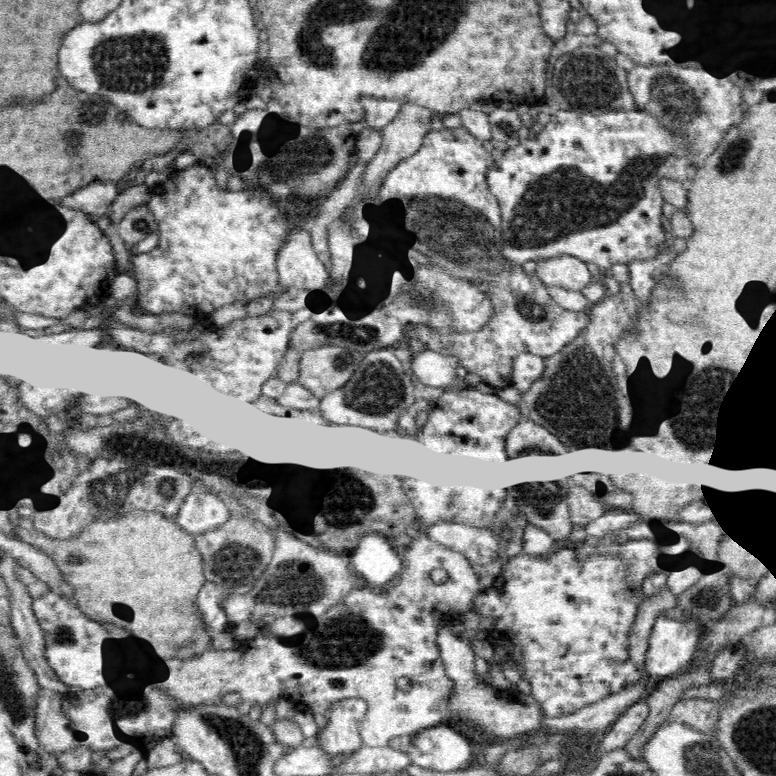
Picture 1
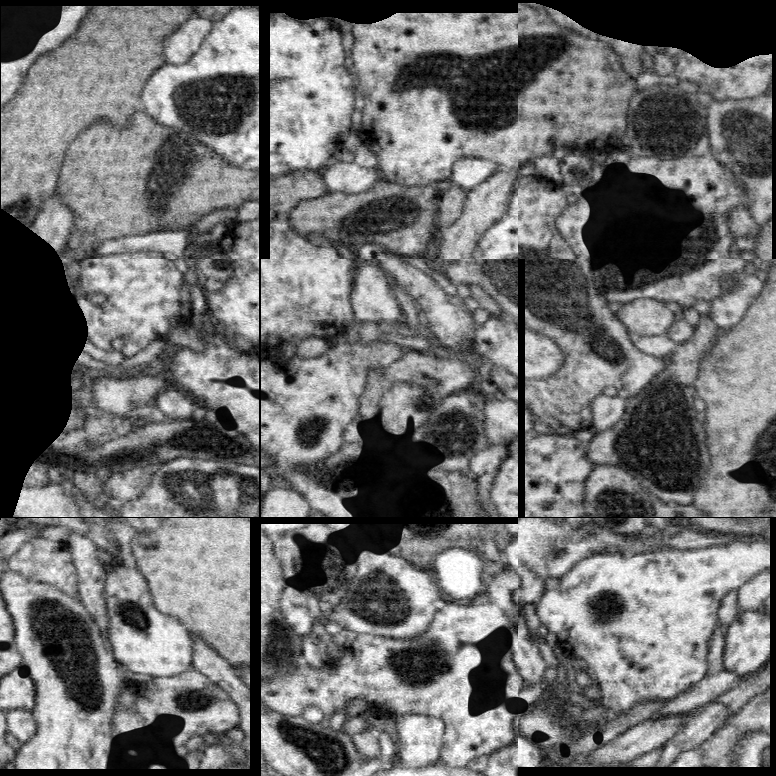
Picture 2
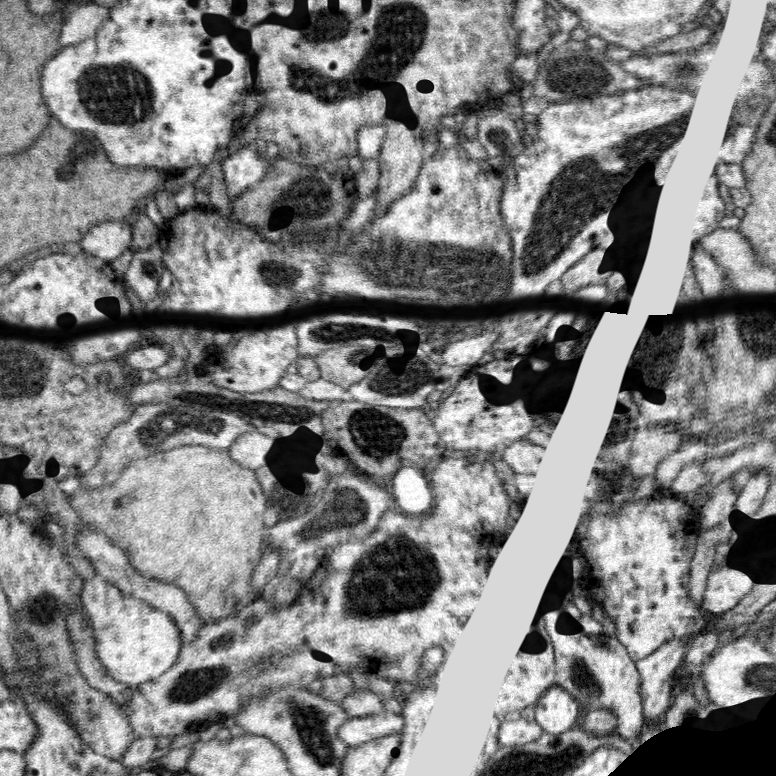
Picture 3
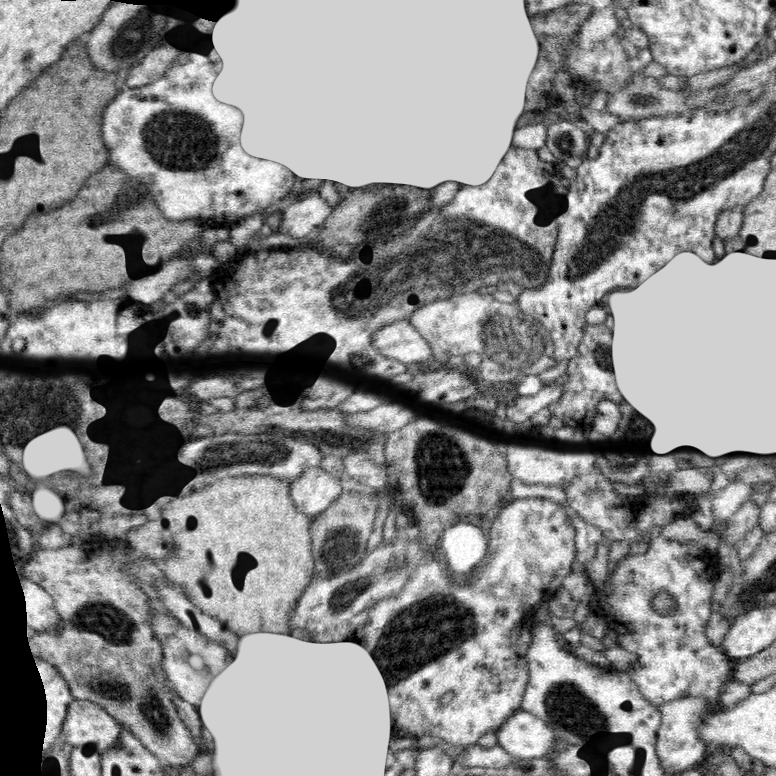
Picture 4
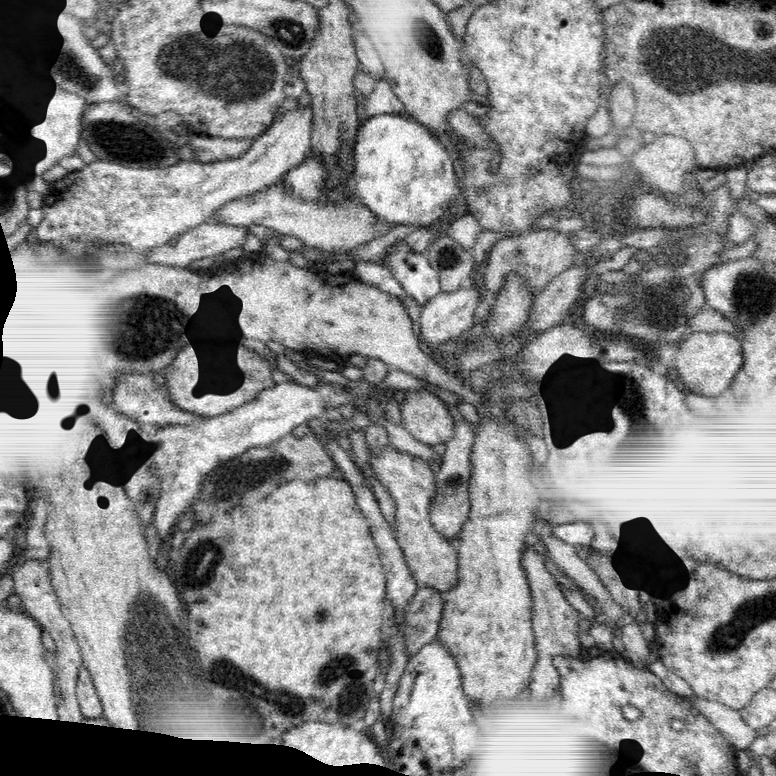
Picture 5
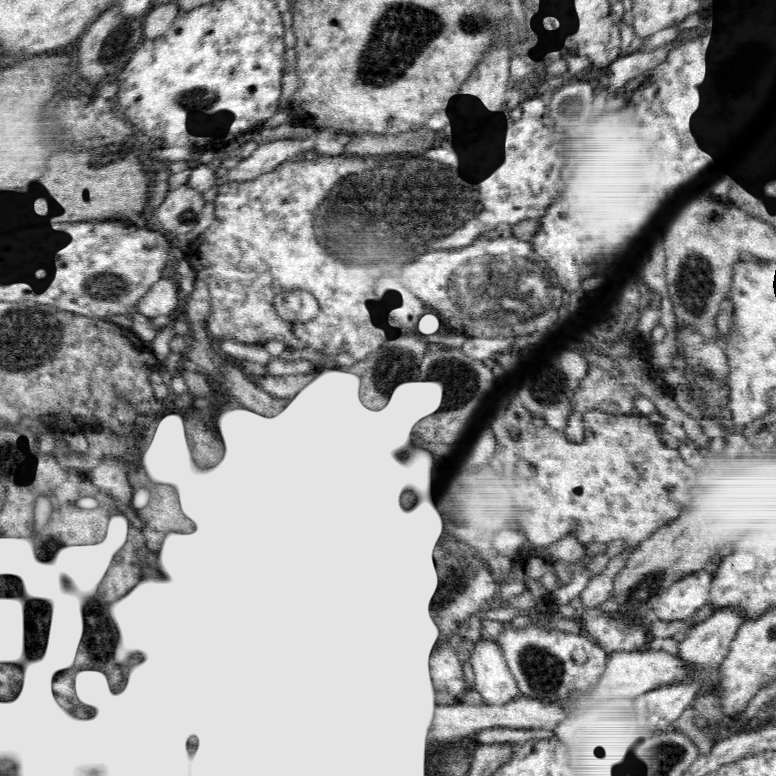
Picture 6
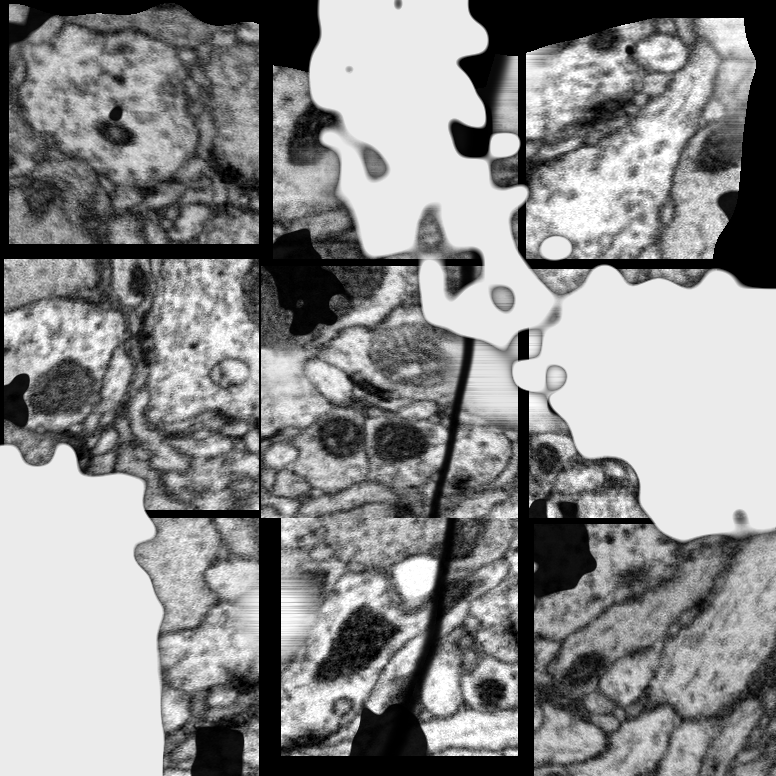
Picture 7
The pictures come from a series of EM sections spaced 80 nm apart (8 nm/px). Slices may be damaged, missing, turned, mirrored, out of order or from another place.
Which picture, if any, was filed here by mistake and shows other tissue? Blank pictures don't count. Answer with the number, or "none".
5

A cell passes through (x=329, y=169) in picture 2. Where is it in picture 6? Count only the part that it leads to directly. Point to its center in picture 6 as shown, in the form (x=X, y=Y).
(x=271, y=154)

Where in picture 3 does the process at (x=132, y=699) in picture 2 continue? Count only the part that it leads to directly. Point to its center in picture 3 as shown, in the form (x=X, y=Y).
(x=442, y=581)

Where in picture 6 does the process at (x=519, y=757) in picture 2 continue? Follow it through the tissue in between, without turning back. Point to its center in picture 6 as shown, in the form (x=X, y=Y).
(x=493, y=679)

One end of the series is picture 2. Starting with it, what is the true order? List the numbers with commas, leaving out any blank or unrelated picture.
2, 1, 3, 4, 6, 7

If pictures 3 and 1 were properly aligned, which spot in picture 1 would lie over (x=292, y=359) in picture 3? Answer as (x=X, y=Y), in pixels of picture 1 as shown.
(x=274, y=363)

